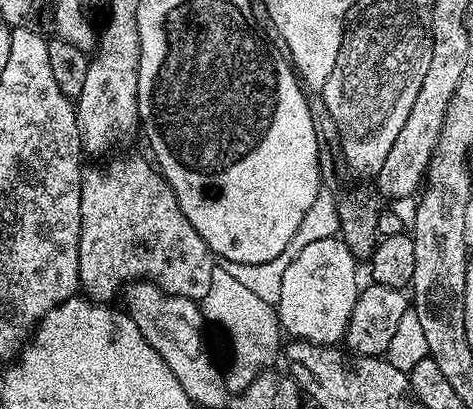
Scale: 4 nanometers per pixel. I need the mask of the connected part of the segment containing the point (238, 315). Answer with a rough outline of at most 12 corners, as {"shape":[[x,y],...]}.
{"shape":[[221,268],[202,317],[230,337],[226,385],[241,392],[279,357],[275,307]]}

